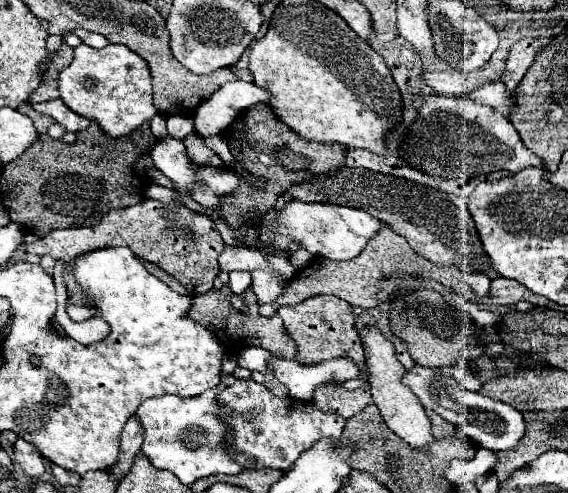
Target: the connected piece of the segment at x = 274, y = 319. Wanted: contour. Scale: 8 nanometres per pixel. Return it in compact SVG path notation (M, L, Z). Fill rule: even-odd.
M225 284L221 290L209 290L205 294L197 294L193 296L193 306L189 308L189 318L199 322L201 326L209 328L217 338L219 342L223 344L227 356L233 356L237 358L237 354L247 348L247 346L259 346L259 348L265 348L269 350L271 354L279 356L279 358L291 358L295 360L295 354L297 354L297 346L295 342L291 340L291 336L287 334L285 326L283 326L283 320L279 318L279 314L273 314L271 318L265 318L259 314L259 302L255 302L255 294L251 294L251 286L241 294L243 296L243 302L247 306L247 312L241 312L237 308L233 308L231 304L231 288Z

